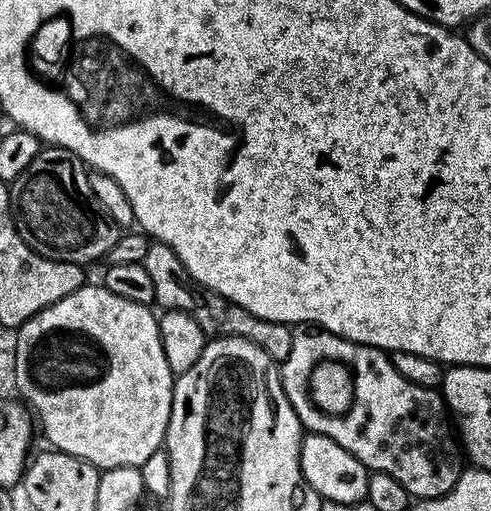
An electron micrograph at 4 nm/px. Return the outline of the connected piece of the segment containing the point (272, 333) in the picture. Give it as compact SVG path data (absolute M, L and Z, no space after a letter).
M152 240L145 251L145 259L141 263L145 271L149 271L149 279L153 283L154 304L160 305L160 310L176 309L185 311L185 315L193 315L197 319L197 327L206 333L208 338L212 337L240 337L249 339L261 351L265 351L272 361L282 363L289 359L289 347L293 347L292 326L283 325L280 321L266 321L225 299L221 295L214 293L212 289L206 289L189 271L185 271L185 263L177 259L177 251L169 247L163 241Z

